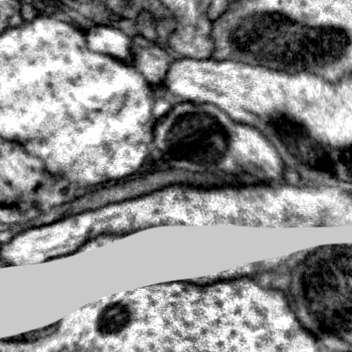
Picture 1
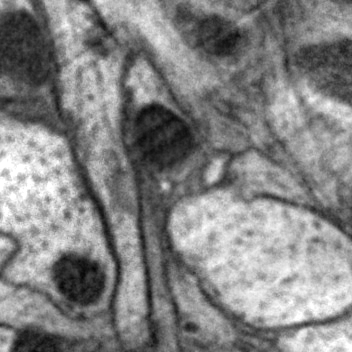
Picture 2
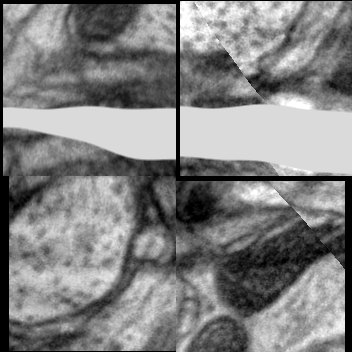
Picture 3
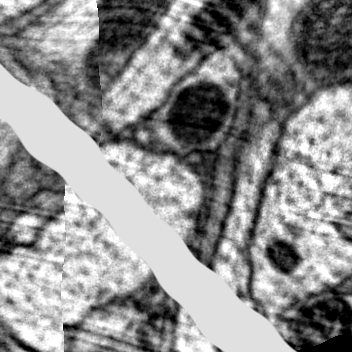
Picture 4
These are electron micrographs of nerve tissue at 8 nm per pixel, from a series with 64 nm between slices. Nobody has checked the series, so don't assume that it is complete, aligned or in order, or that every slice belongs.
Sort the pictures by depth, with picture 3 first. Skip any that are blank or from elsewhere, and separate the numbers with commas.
3, 2, 1, 4

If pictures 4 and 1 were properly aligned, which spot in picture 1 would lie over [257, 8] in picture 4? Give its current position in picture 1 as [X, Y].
[323, 184]

